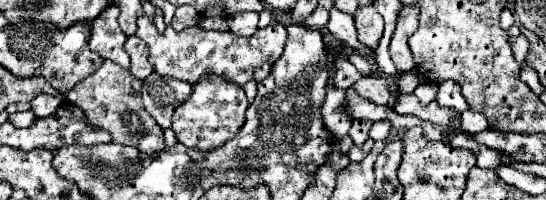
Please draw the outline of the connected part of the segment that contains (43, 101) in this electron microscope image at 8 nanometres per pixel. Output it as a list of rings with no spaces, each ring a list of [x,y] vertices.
[[[38,95],[36,99],[30,101],[30,109],[34,111],[36,117],[44,117],[44,115],[52,115],[52,111],[56,111],[56,107],[60,103],[66,103],[64,95],[52,97],[52,95]]]

